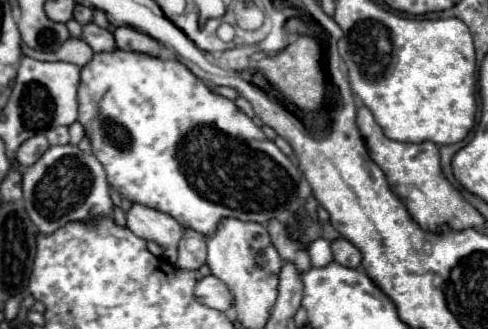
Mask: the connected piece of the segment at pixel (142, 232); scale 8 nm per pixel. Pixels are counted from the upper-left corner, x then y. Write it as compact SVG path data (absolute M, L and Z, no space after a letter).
M133 204L131 210L127 212L127 228L135 236L161 246L163 258L167 262L171 262L173 266L177 264L179 240L181 240L185 228L175 218L171 218L169 214L157 212L153 208Z

